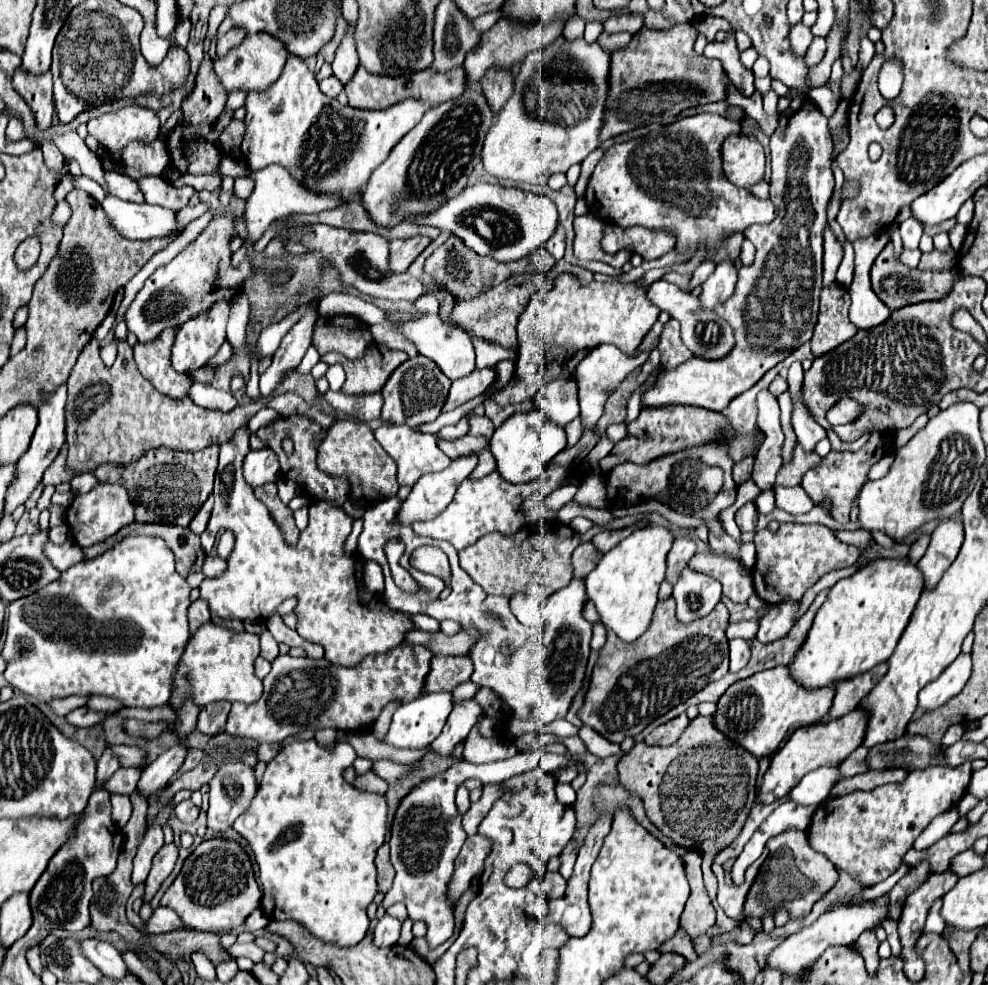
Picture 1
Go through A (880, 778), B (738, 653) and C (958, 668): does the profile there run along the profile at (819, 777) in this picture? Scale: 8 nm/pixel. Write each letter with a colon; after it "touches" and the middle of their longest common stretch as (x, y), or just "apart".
A: touches (834, 786)
B: apart
C: apart

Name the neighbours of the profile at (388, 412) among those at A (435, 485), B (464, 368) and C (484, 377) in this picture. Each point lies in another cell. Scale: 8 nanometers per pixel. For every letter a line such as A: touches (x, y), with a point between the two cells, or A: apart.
A: apart
B: touches (437, 366)
C: touches (447, 396)

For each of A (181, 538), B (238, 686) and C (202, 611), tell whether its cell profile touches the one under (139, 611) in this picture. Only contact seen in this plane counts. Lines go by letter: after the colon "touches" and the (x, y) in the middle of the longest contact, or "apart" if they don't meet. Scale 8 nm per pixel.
A: touches (146, 535)
B: touches (176, 668)
C: touches (187, 619)

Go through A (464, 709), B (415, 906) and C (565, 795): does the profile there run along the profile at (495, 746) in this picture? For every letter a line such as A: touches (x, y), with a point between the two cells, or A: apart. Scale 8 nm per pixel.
A: touches (470, 730)
B: touches (491, 761)
C: apart

